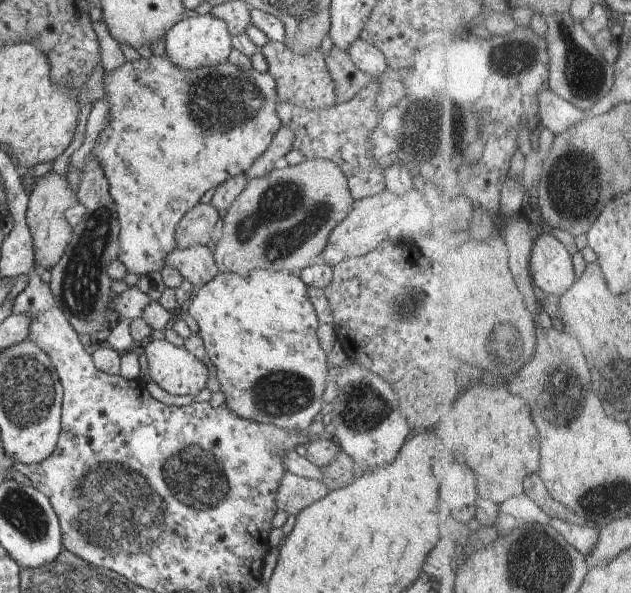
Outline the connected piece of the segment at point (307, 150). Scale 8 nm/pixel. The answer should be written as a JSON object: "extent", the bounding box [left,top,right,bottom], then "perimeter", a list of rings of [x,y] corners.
{"extent":[276,82,386,200],"perimeter":[[[377,82],[360,90],[349,101],[333,107],[310,110],[289,103],[279,102],[276,112],[282,126],[294,133],[292,150],[299,150],[307,159],[323,158],[335,162],[345,174],[354,200],[370,197],[386,190],[383,166],[371,154],[370,135],[379,126],[383,113],[377,108],[380,86]]]}

